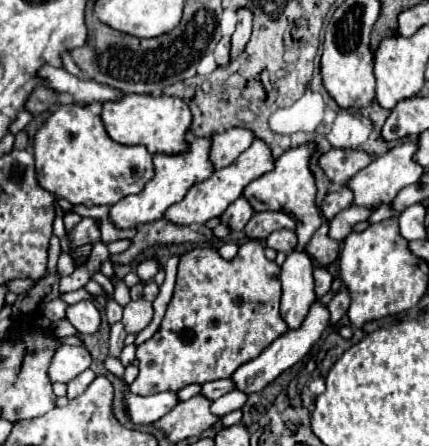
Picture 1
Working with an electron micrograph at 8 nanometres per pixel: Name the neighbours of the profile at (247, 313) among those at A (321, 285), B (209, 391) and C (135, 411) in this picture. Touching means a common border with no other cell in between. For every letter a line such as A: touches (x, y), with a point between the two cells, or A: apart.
A: apart
B: touches (216, 379)
C: touches (152, 393)

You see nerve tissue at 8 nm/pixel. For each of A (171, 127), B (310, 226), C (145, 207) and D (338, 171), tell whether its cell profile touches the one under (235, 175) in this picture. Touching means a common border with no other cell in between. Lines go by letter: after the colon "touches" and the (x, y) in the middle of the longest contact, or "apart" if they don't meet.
A: apart
B: touches (258, 177)
C: touches (186, 193)
D: apart

